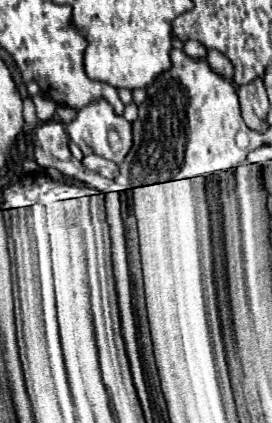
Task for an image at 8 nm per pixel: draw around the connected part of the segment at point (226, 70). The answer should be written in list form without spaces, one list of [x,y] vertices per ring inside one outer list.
[[[210,50],[210,52],[208,52],[208,56],[206,56],[206,60],[210,62],[212,70],[216,70],[216,72],[220,72],[224,78],[232,80],[232,74],[234,74],[232,62],[230,62],[222,52],[218,52],[218,50]]]

